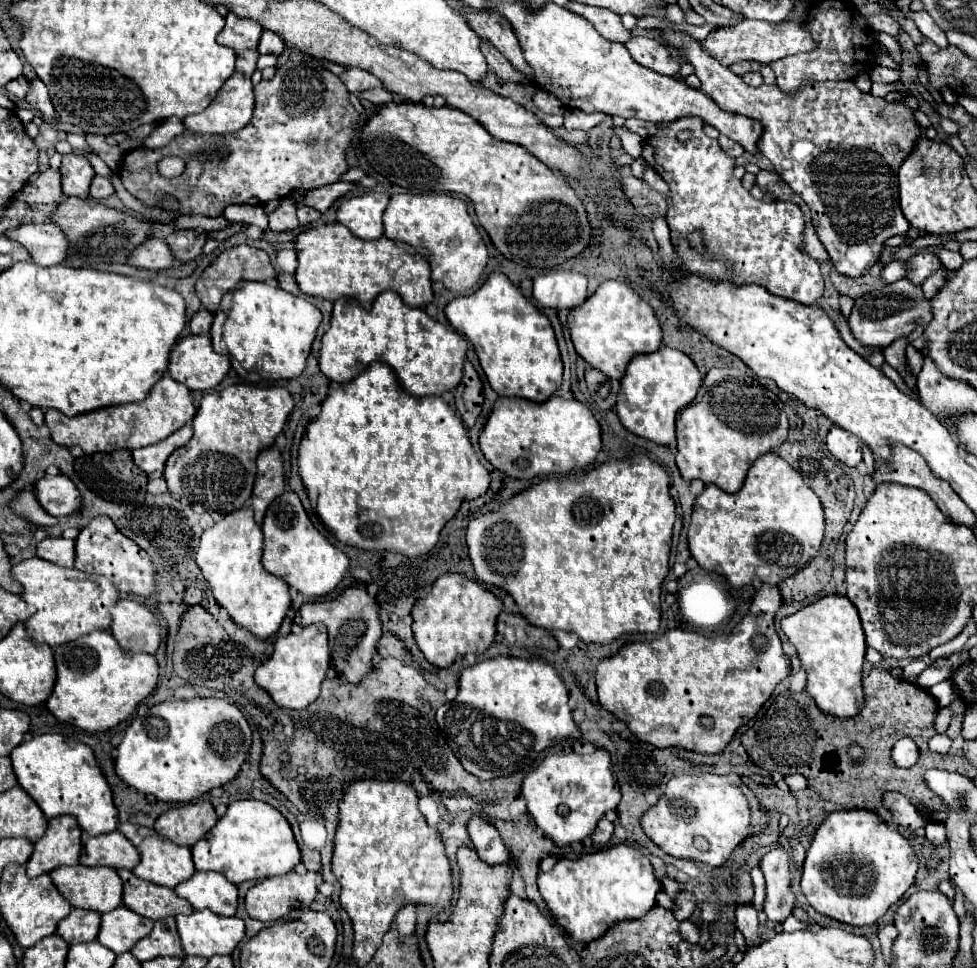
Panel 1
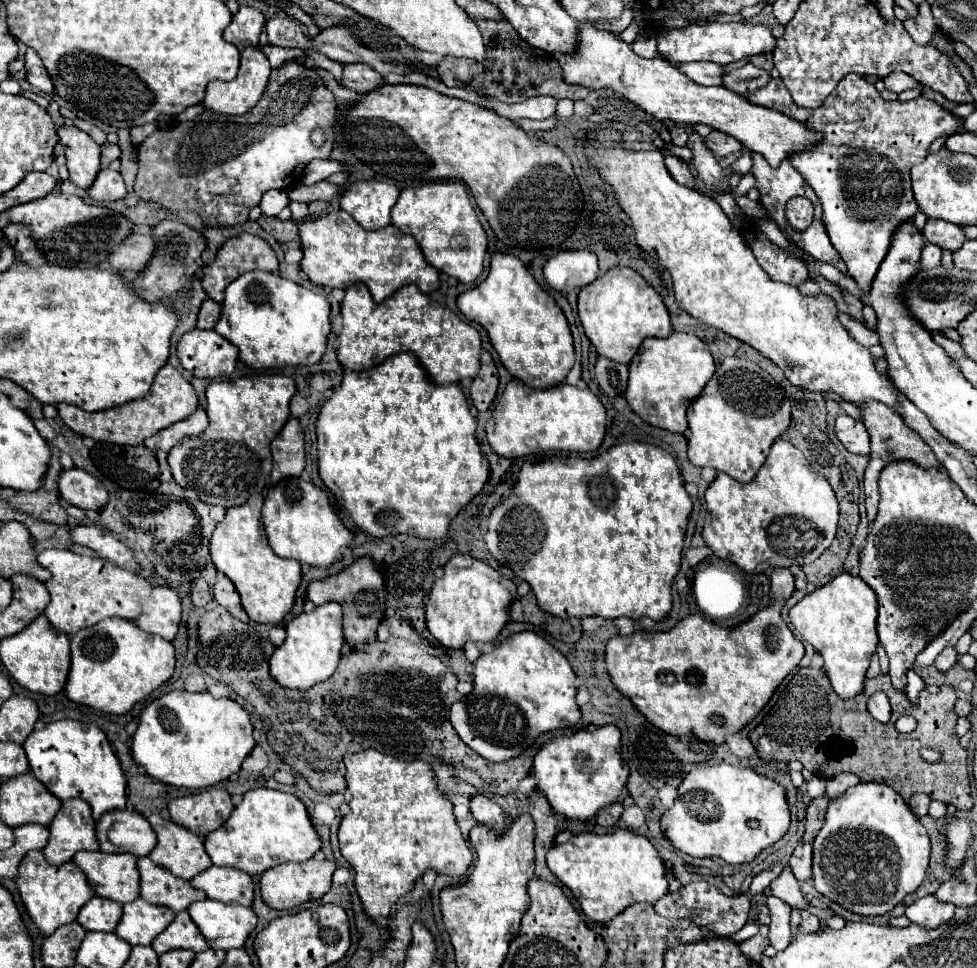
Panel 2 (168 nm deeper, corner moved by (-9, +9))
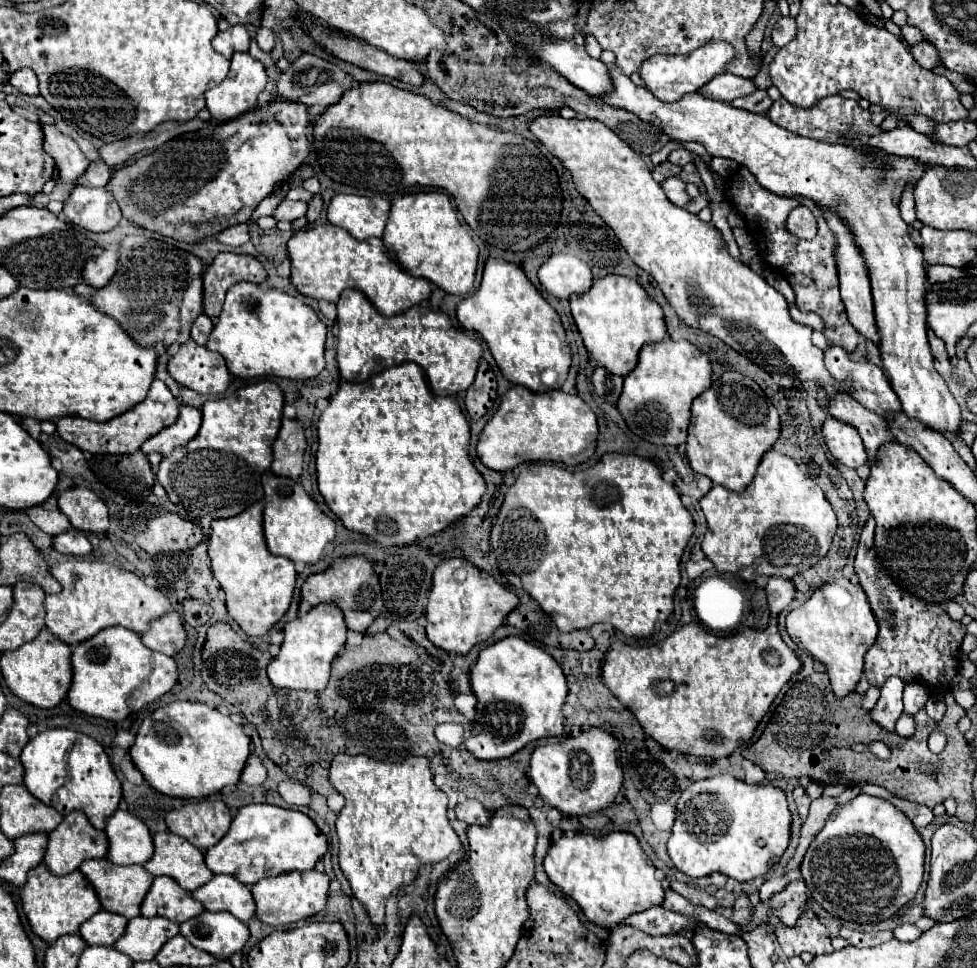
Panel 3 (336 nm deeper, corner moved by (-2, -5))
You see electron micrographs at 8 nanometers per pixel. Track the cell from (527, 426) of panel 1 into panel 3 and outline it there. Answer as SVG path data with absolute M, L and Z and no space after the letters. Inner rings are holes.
M513 386L505 392L501 406L481 430L477 456L487 468L499 472L535 460L575 466L591 458L597 446L597 434L595 414L579 396L565 394L563 390L537 394L529 388Z

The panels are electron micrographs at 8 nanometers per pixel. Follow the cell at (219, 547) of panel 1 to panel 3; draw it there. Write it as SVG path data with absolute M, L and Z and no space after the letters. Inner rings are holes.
M255 502L255 506L249 506L235 518L211 522L209 558L213 576L225 592L229 616L249 636L267 634L289 610L297 572L293 562L287 562L287 558L279 558L267 550L263 534L263 502Z

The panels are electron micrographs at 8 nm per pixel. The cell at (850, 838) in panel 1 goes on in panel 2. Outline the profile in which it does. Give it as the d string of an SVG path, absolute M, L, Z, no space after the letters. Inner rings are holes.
M856 784L830 802L824 826L814 838L814 888L850 912L880 916L890 912L906 894L912 894L922 884L928 870L928 858L930 838L926 828L910 812L902 796L886 784Z

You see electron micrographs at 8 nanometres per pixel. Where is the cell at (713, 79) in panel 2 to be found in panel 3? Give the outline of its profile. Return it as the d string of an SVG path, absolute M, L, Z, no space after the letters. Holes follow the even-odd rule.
M725 72L725 74L715 76L711 82L707 82L701 90L707 92L709 96L713 96L715 100L733 102L735 98L753 94L753 90L757 90L757 88L755 88L753 80L747 80L747 78L733 76L733 74L727 74L727 72Z

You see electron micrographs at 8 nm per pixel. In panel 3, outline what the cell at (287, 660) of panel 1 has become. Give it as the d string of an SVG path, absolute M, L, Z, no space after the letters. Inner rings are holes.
M325 602L313 606L305 616L287 622L283 632L285 640L281 644L281 652L271 660L267 668L271 684L291 690L323 690L329 680L331 662L337 656L339 648L345 644L347 626L343 612L333 602Z

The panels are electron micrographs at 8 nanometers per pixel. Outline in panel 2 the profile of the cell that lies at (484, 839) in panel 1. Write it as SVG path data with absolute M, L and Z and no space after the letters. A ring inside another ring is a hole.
M478 794L470 800L470 810L472 810L472 816L476 822L488 826L490 830L494 830L498 834L502 834L504 828L508 828L508 824L510 824L510 818L502 812L502 808L484 794Z

